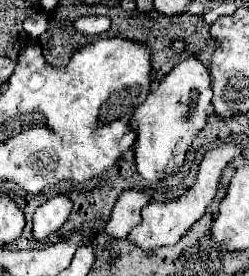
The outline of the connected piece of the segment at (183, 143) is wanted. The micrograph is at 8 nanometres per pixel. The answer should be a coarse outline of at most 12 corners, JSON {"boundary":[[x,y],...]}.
{"boundary":[[190,57],[136,109],[136,167],[182,169],[206,125],[210,73]]}

